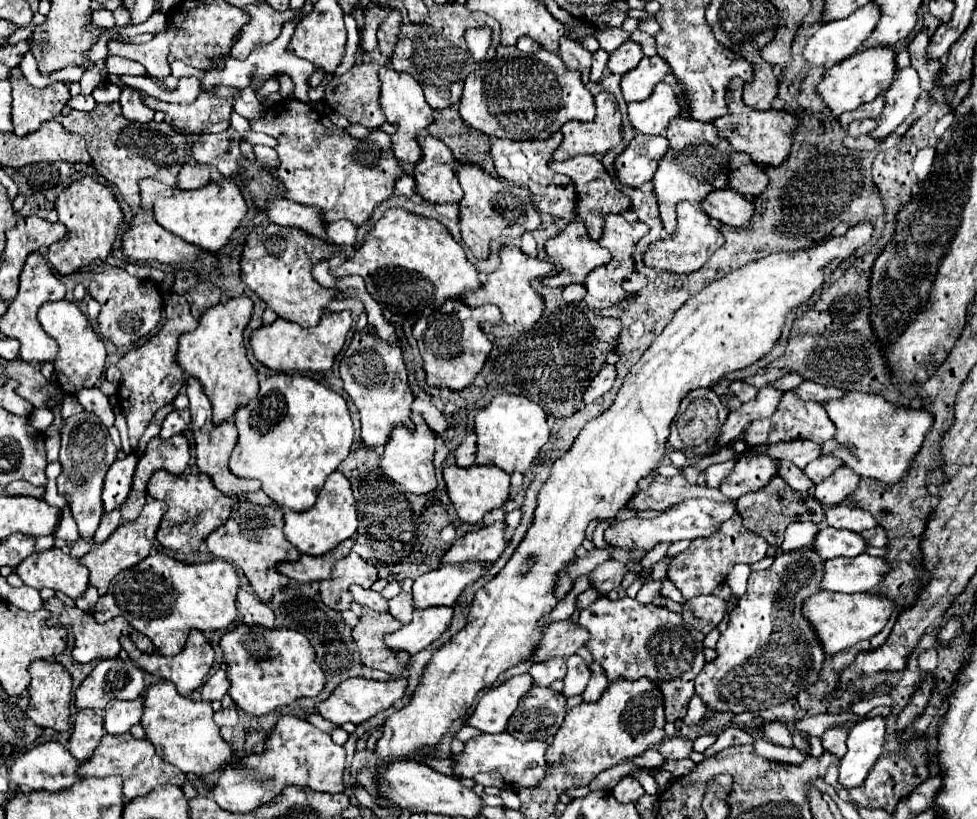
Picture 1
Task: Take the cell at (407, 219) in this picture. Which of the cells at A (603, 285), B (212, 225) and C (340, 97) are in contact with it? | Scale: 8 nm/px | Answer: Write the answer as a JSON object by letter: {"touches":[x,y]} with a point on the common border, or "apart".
{"A":"apart","B":"apart","C":"apart"}

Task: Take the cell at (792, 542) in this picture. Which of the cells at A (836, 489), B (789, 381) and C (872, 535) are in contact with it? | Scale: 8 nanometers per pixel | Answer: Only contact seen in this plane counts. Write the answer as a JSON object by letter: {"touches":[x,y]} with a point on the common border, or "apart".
{"A":"apart","B":"apart","C":"apart"}

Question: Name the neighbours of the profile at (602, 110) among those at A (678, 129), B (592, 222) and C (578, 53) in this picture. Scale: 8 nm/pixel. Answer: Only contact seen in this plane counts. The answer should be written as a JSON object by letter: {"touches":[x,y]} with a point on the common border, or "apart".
{"A":"apart","B":{"touches":[576,155]},"C":"apart"}

